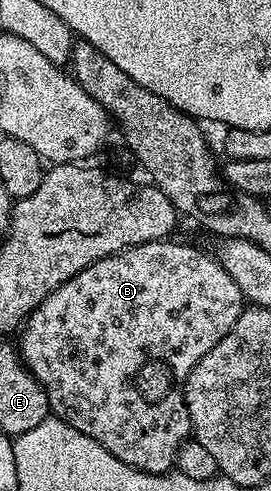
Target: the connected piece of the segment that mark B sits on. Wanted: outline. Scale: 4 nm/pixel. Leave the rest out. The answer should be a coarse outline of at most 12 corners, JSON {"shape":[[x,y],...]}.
{"shape":[[136,245],[20,331],[53,418],[165,475],[180,384],[244,300],[213,254]]}

